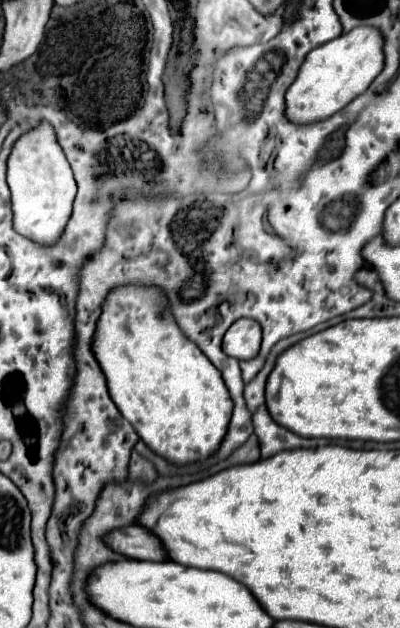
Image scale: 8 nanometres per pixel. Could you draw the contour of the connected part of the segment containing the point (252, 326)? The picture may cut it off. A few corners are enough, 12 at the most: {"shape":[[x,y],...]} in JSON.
{"shape":[[238,319],[224,335],[222,349],[238,361],[260,351],[262,329]]}

